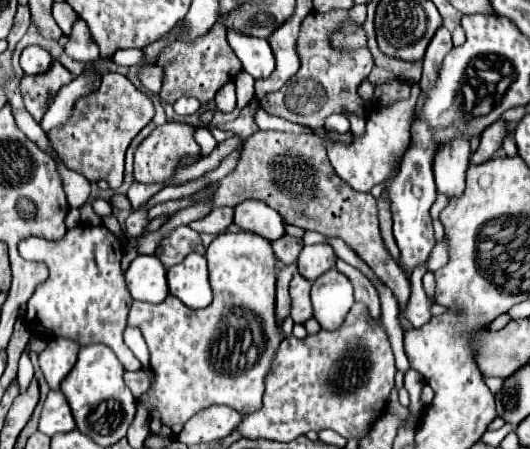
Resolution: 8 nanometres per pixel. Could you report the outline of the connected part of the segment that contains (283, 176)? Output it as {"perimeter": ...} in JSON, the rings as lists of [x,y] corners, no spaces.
{"perimeter":[[[258,130],[244,142],[242,158],[232,176],[220,180],[216,194],[204,198],[204,202],[214,202],[214,208],[234,208],[240,202],[252,198],[262,200],[270,208],[280,212],[286,224],[294,224],[304,230],[314,230],[330,238],[342,238],[374,270],[378,280],[392,288],[398,302],[406,308],[410,296],[410,282],[406,280],[404,272],[398,268],[380,238],[376,198],[372,198],[370,192],[364,194],[356,192],[354,188],[348,188],[348,184],[344,184],[344,180],[340,180],[336,172],[332,172],[332,164],[326,156],[326,146],[320,144],[320,136]]]}

